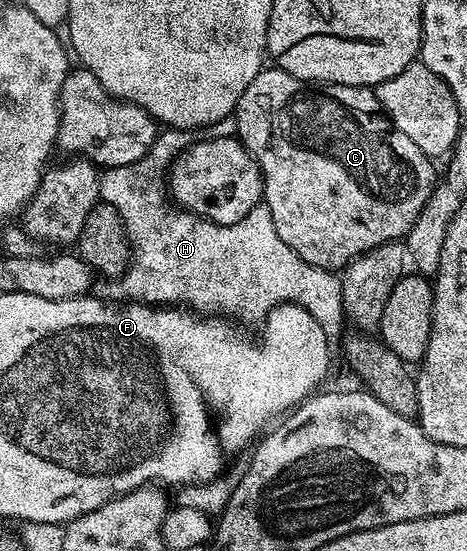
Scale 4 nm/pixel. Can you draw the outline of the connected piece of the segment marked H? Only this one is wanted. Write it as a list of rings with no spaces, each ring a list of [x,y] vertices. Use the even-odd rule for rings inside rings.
[[[233,116],[195,131],[165,128],[158,133],[149,153],[135,164],[106,166],[100,171],[100,201],[119,212],[129,238],[129,267],[119,279],[119,285],[125,289],[124,297],[144,306],[178,306],[205,316],[228,316],[254,323],[284,302],[294,302],[319,320],[330,340],[340,339],[341,322],[346,321],[340,277],[332,270],[307,264],[283,244],[268,208],[260,211],[261,218],[250,217],[247,224],[220,226],[190,211],[174,208],[163,190],[161,195],[157,187],[157,162],[171,164],[194,142],[232,138],[236,133],[237,119]]]

